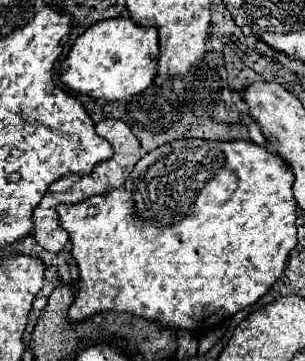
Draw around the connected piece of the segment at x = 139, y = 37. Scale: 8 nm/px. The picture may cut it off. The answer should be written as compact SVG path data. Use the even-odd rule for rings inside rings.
M109 18L93 24L75 40L61 64L59 80L69 90L91 98L121 100L151 86L157 68L157 56L159 44L155 28L137 26L129 18Z

